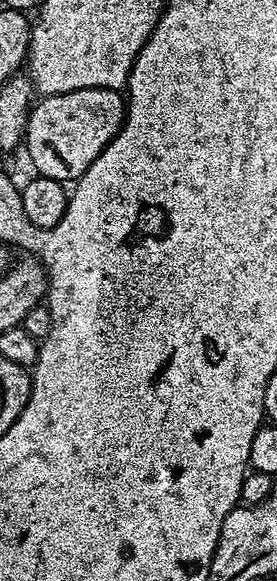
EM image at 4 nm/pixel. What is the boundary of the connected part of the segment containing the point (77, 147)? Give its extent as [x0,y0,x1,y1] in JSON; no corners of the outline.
[24,87,126,184]

